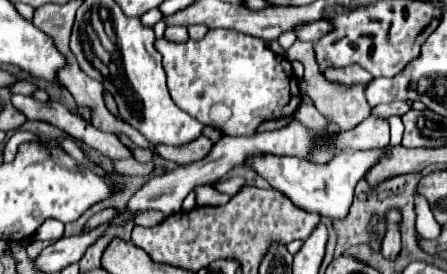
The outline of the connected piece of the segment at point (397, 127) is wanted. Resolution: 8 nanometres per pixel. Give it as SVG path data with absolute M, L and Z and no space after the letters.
M387 117L389 127L391 127L391 145L399 145L401 143L401 135L403 135L403 123L399 117Z

